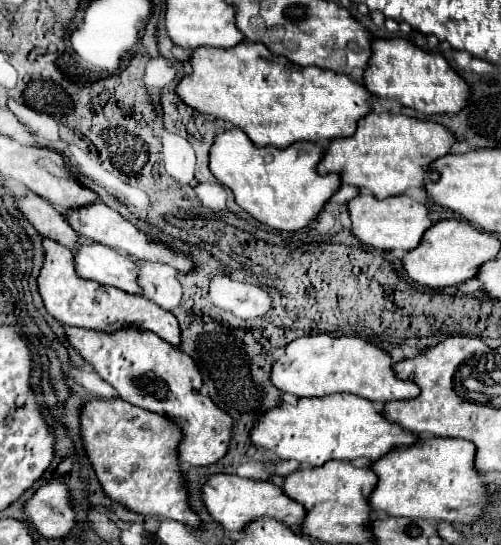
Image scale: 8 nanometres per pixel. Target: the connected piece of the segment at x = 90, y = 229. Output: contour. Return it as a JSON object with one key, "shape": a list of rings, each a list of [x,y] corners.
{"shape":[[[97,202],[97,204],[91,204],[87,208],[79,208],[79,210],[71,210],[67,214],[67,220],[69,224],[89,242],[97,242],[97,244],[103,244],[103,246],[109,246],[109,248],[115,248],[115,250],[121,250],[121,252],[127,252],[129,256],[133,256],[135,260],[147,260],[147,262],[159,262],[159,264],[167,264],[171,268],[175,268],[177,272],[185,274],[185,272],[191,272],[195,268],[195,262],[191,260],[191,256],[187,252],[179,252],[179,250],[173,250],[169,244],[165,244],[163,240],[157,240],[153,238],[151,234],[139,230],[135,224],[131,224],[129,220],[125,220],[117,210],[105,206],[103,202]]]}

